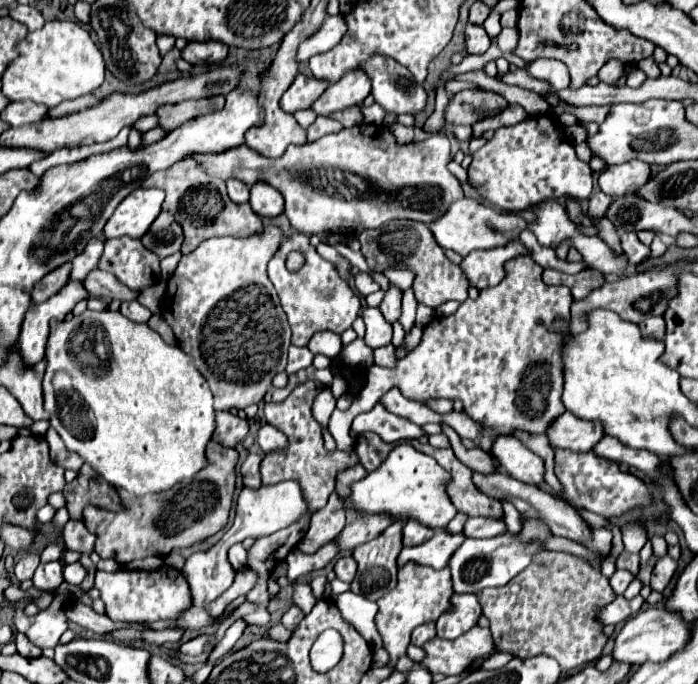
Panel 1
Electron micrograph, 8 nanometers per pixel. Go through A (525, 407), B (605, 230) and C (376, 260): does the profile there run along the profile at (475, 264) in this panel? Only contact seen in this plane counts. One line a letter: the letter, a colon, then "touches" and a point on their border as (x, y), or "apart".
A: touches (505, 271)
B: apart
C: touches (465, 274)

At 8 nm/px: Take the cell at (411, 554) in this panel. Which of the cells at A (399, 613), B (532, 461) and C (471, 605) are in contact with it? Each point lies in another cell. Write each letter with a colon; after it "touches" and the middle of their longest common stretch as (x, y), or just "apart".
A: touches (423, 565)
B: apart
C: apart

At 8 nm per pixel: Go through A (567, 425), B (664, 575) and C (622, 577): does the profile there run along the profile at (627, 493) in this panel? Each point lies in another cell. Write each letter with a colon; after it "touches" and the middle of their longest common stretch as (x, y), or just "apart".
A: touches (573, 450)
B: apart
C: apart

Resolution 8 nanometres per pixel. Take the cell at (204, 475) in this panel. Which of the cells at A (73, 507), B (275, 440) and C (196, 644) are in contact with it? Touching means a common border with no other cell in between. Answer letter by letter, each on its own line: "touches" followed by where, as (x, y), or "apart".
A: touches (103, 507)
B: apart
C: apart

